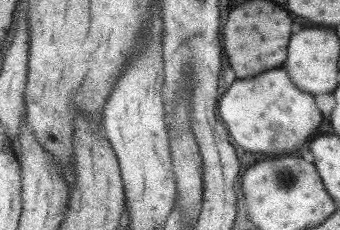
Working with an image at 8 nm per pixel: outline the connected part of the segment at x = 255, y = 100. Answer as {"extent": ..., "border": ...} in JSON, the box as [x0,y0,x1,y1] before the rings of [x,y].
{"extent":[217,68,322,153],"border":[[[279,68],[263,71],[249,79],[241,79],[241,81],[235,79],[235,83],[231,83],[217,101],[217,111],[219,119],[227,127],[227,133],[231,135],[233,143],[237,143],[239,147],[243,147],[245,151],[251,151],[251,153],[291,153],[291,151],[299,149],[311,135],[317,133],[317,127],[319,127],[322,117],[321,112],[313,103],[313,95],[295,89],[293,83],[289,81],[287,73]]]}

